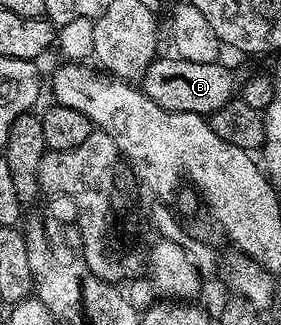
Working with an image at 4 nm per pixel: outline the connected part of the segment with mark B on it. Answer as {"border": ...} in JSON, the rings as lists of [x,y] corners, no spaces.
{"border":[[[157,57],[142,76],[142,90],[150,101],[162,105],[167,111],[181,111],[182,113],[198,113],[211,117],[222,105],[231,99],[237,98],[238,83],[236,75],[228,67],[223,67],[223,62],[195,63],[179,57],[163,59]]]}

